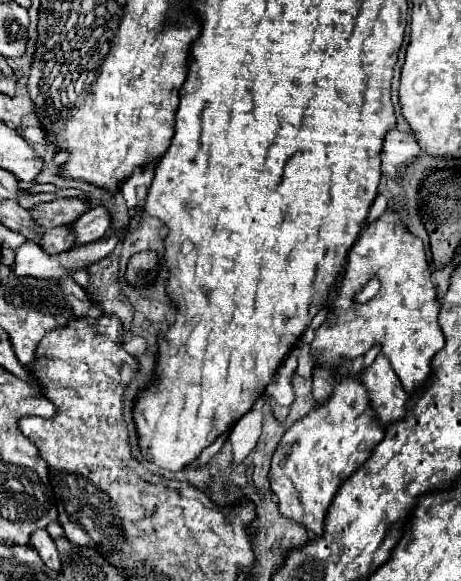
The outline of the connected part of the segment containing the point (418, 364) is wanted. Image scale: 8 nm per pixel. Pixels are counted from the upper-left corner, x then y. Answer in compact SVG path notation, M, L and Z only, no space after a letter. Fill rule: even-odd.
M387 209L377 221L369 223L365 231L361 231L359 239L349 251L345 277L341 279L339 295L331 311L337 315L335 327L323 323L319 329L315 329L315 339L311 343L311 349L321 349L321 353L313 351L313 359L317 363L337 369L341 367L343 359L355 359L367 353L375 343L381 343L381 351L389 357L405 391L411 393L429 379L431 359L445 343L437 323L437 293L431 281L423 241L407 231L395 211ZM371 277L381 281L379 293L363 305L353 303L353 295Z

